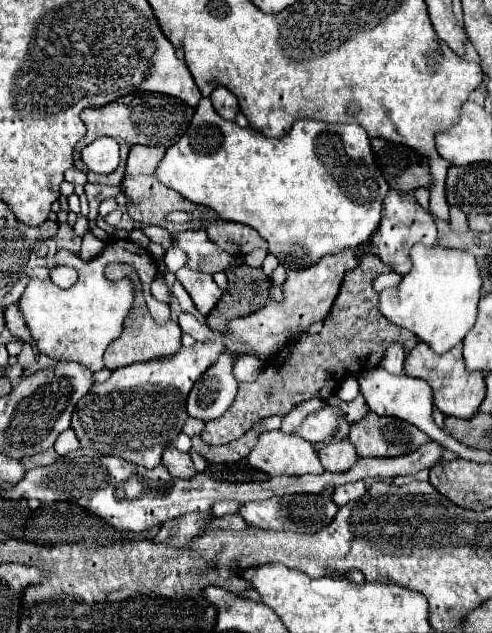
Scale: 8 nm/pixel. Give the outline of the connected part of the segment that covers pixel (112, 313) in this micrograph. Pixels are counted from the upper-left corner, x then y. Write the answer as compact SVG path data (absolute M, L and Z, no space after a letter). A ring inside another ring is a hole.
M112 240L104 246L100 256L80 264L80 278L72 288L62 290L56 284L52 284L50 280L38 280L38 278L32 278L28 282L28 286L24 288L24 292L18 300L18 310L22 312L26 326L32 334L32 342L40 354L46 354L52 360L64 358L64 360L80 362L86 368L90 368L92 372L104 368L102 354L104 354L106 346L120 336L122 322L126 318L126 310L120 310L120 302L116 300L114 282L110 282L104 276L106 266L114 264L114 262L128 264L134 268L134 272L142 284L143 296L147 308L150 308L152 318L158 324L162 324L170 318L170 306L158 302L150 294L150 284L158 274L158 266L156 266L154 258L150 256L150 252L136 246L130 240Z

